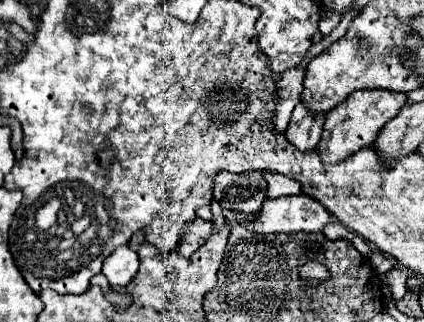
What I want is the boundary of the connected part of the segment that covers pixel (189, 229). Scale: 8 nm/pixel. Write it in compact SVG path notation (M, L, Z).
M196 217L190 225L186 225L186 237L182 237L182 241L178 241L174 251L178 255L190 257L198 247L202 247L206 243L206 239L210 235L212 235L212 223Z

